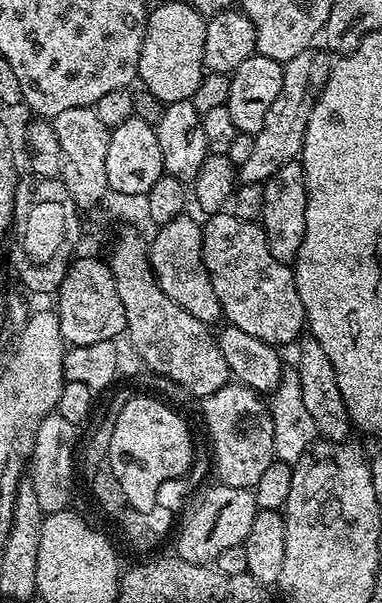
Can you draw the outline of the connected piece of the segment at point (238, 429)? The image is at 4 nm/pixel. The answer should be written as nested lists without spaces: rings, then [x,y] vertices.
[[[231,382],[220,390],[216,390],[216,394],[205,397],[201,404],[202,416],[206,419],[206,432],[210,435],[211,446],[214,447],[214,468],[218,471],[217,483],[253,490],[256,482],[260,482],[260,477],[264,475],[264,469],[272,466],[272,462],[276,458],[274,455],[272,414],[263,393],[250,388],[248,385]]]

